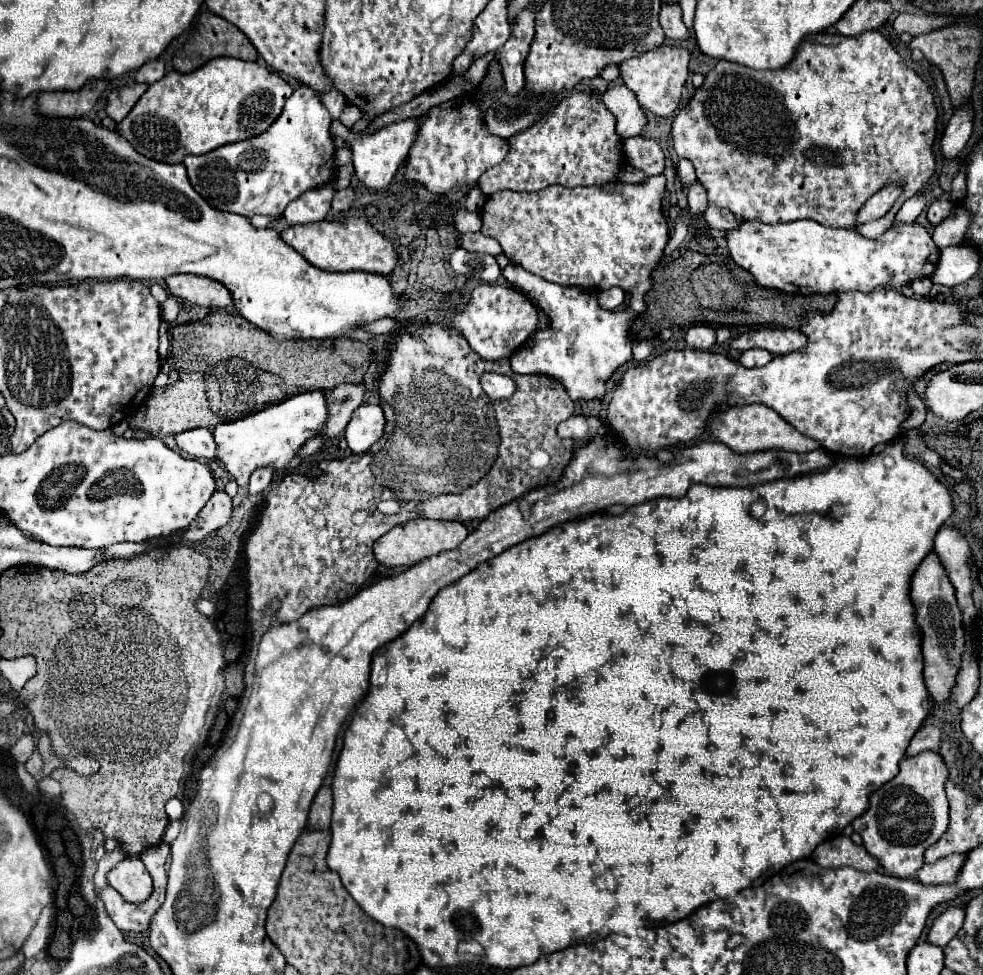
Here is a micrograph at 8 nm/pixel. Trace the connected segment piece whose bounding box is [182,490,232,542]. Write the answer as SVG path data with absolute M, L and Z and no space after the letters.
M216 490L196 520L182 532L184 540L202 540L206 534L228 524L232 516L232 498L224 490Z

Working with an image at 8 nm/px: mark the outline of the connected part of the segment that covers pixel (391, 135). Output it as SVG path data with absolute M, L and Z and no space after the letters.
M406 118L406 120L394 122L390 126L384 126L380 130L374 130L372 134L360 134L360 132L352 132L350 128L342 126L340 122L334 122L332 132L344 136L346 144L352 148L358 180L368 188L380 190L380 188L390 184L398 166L406 160L406 156L410 152L410 146L414 144L414 140L418 136L418 124L420 124L420 118Z

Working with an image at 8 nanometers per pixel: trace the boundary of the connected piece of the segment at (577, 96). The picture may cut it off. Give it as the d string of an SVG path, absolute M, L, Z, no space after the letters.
M574 92L572 96L562 98L530 128L508 138L508 144L510 152L506 154L506 160L488 168L478 180L480 190L488 196L498 190L532 192L552 184L568 188L602 186L614 182L626 164L622 138L616 134L616 118L592 92Z

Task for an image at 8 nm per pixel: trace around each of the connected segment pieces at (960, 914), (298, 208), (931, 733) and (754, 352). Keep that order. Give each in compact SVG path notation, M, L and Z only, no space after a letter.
M958 906L946 908L932 922L932 926L928 930L928 942L936 944L936 946L946 946L954 938L954 934L962 928L962 922L964 922L964 910L962 908L958 908Z
M330 184L314 188L312 192L306 192L298 200L290 202L290 206L284 210L284 220L288 224L310 224L324 220L332 208L332 198L334 188Z
M934 726L920 728L908 746L908 756L916 756L918 752L924 752L924 750L934 750L934 752L940 750L940 730L938 728Z
M752 348L752 350L746 350L742 352L742 356L738 358L738 362L746 368L756 368L756 366L764 366L772 360L772 354L766 352L766 350L760 350L760 348Z

